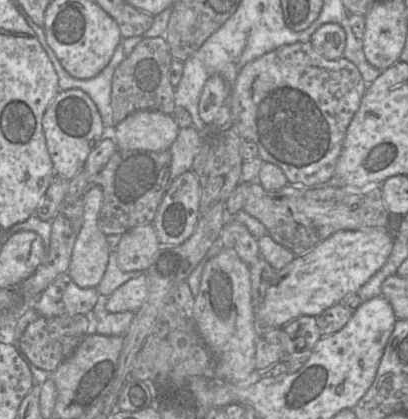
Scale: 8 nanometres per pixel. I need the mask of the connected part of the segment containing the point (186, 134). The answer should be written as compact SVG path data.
M195 127L180 128L178 136L170 147L172 155L170 182L191 170L194 158L203 143L202 134Z

